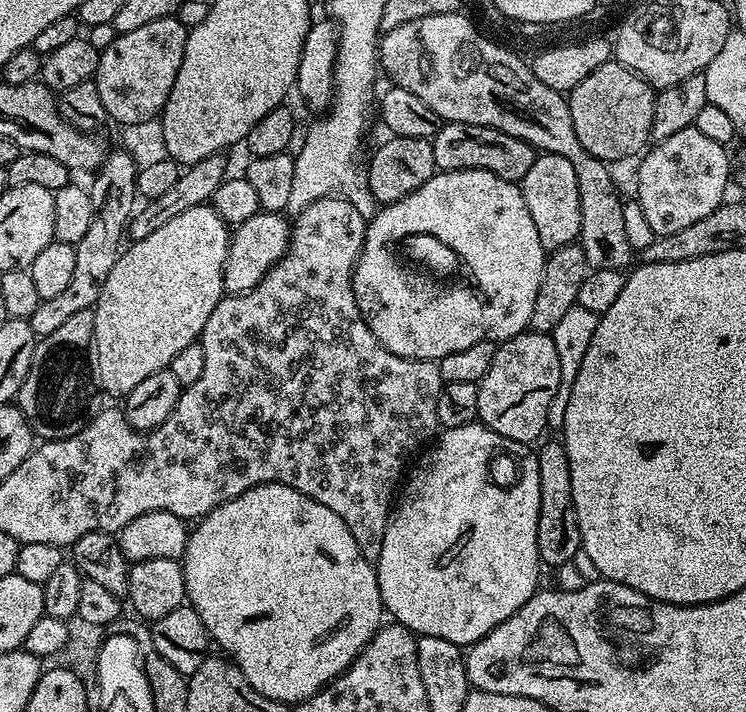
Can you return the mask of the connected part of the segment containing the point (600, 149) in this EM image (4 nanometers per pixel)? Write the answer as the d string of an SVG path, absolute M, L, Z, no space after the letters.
M615 58L598 66L590 78L582 78L566 97L578 142L594 158L605 162L624 160L649 147L656 92L638 73L631 72Z

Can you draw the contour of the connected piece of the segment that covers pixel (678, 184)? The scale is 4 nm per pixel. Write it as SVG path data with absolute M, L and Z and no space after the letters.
M693 126L686 130L678 130L678 134L670 134L670 138L653 143L643 153L644 161L636 172L634 200L642 206L642 214L646 214L646 219L650 222L650 230L654 230L656 236L686 230L686 226L698 222L698 218L706 218L706 214L710 214L725 203L724 191L728 188L728 151L725 145L705 138Z

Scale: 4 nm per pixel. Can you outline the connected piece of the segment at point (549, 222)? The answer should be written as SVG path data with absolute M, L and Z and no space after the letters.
M548 152L537 155L534 166L526 170L522 191L526 210L530 210L530 218L534 218L538 242L542 242L545 253L579 241L582 210L579 208L578 174L574 172L568 158Z

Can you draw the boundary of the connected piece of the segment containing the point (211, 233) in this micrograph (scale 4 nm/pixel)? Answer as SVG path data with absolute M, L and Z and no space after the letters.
M211 203L199 204L178 218L170 218L166 226L154 230L150 238L129 243L114 262L106 286L94 309L94 334L88 348L88 371L101 393L123 398L150 374L163 372L171 365L174 354L199 341L206 318L214 314L214 306L226 295L224 263L228 257L229 225L216 213Z

